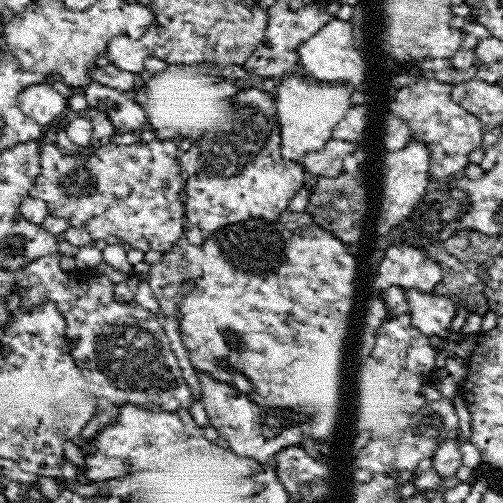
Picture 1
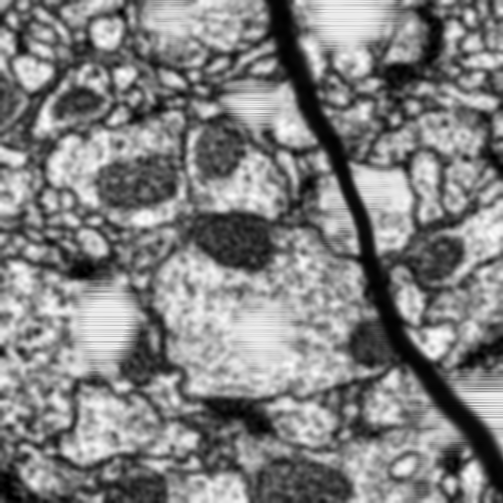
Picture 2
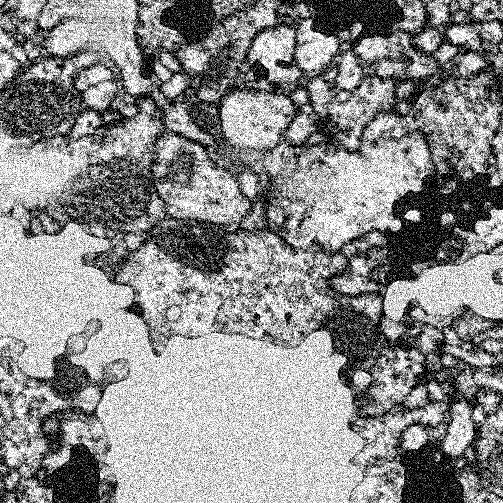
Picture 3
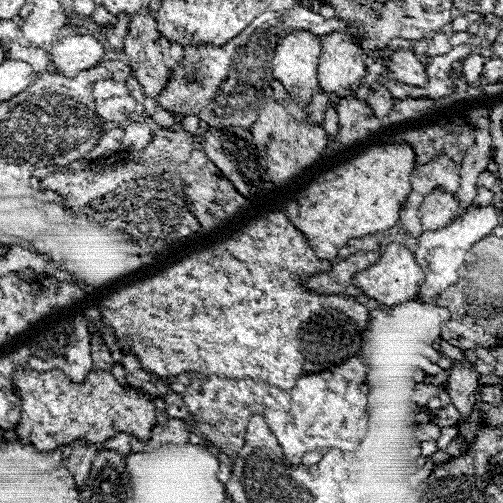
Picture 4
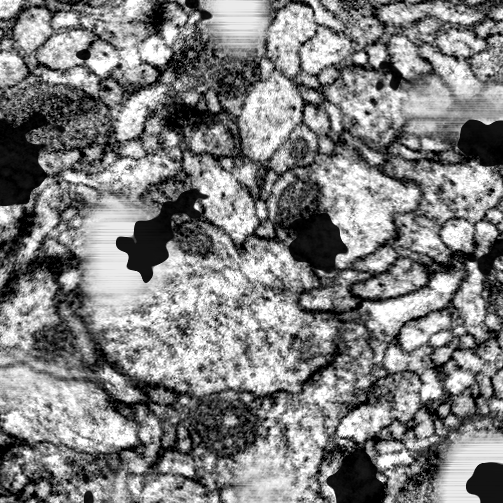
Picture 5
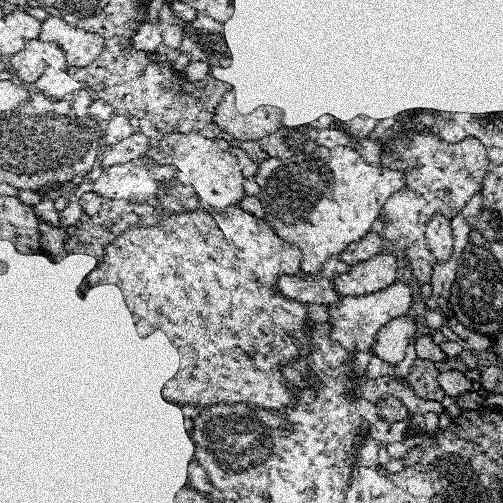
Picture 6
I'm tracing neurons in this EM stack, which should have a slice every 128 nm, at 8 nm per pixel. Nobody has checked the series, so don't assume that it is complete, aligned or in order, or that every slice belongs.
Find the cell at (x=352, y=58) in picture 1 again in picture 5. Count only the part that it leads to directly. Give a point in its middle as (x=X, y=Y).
(x=283, y=38)

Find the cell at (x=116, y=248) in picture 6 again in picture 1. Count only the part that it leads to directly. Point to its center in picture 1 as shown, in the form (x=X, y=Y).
(x=304, y=321)

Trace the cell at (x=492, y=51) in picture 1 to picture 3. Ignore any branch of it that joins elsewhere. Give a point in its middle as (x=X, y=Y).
(x=460, y=34)

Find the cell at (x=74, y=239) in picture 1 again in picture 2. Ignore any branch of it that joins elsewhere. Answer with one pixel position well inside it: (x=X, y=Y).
(x=95, y=246)

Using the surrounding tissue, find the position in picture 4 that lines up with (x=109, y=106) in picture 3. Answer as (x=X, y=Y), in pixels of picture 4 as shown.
(x=133, y=123)

